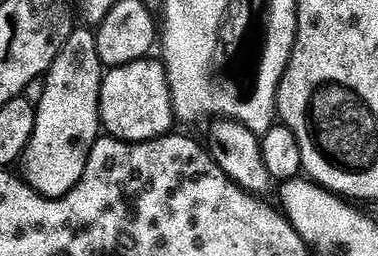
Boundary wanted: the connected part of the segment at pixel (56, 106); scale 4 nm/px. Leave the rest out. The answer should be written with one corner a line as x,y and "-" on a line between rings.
74,30
73,36
67,41
67,45
59,53
59,57
55,57
55,61
49,66
44,78
46,92
43,94
43,99
35,105
37,108
35,133
31,133
31,141
23,156
23,164
25,163
23,179
37,194
43,195
47,199
62,199
83,177
91,149
96,145
103,131
101,125
103,68
97,52
96,34
92,30

